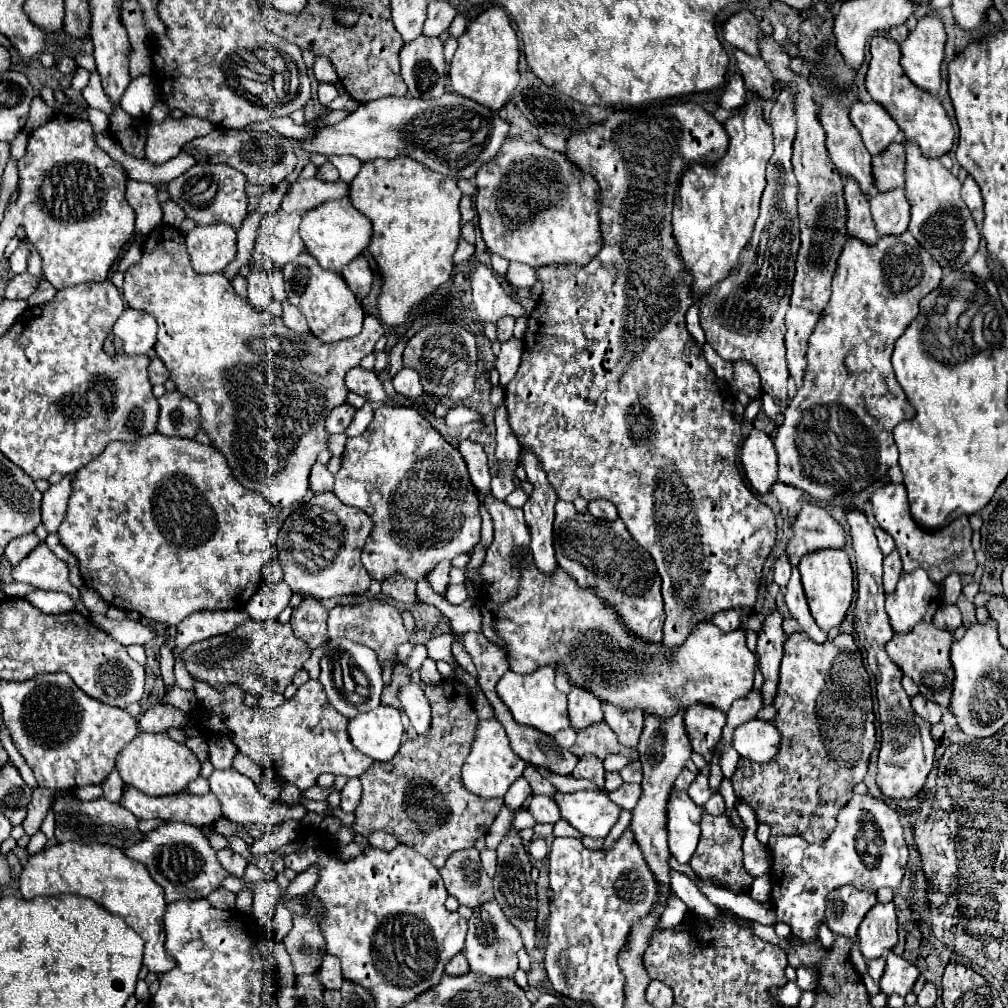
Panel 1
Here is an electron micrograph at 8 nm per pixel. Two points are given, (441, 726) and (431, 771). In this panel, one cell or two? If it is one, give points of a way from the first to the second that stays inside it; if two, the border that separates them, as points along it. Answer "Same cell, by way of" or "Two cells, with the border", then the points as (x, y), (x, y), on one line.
Same cell, by way of (431, 763)

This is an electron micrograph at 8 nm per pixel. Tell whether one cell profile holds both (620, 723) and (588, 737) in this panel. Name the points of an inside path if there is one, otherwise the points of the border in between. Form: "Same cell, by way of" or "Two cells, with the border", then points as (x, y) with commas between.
Two cells, with the border (603, 721), (606, 722), (606, 724), (608, 724), (608, 726), (612, 728), (614, 732), (616, 732), (617, 739), (625, 747), (637, 747)

